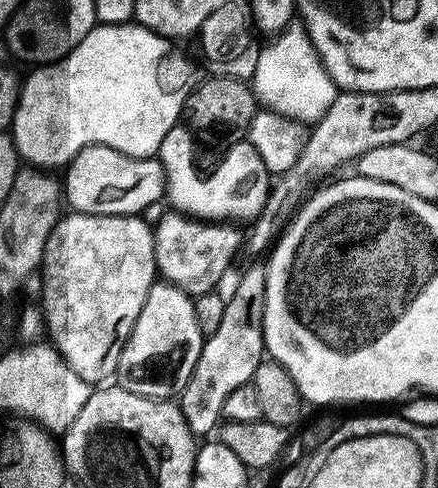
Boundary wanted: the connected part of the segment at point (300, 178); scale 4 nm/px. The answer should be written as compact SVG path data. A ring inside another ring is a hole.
M340 92L333 99L329 111L319 122L314 124L311 138L304 140L296 163L287 173L282 174L283 181L272 188L263 212L254 220L251 238L246 238L245 245L253 252L259 253L267 244L276 238L275 231L279 227L279 216L287 209L291 201L291 189L299 189L314 173L327 173L345 161L358 159L379 145L396 144L400 132L394 127L394 120L379 121L379 112L384 112L385 101L377 93Z

